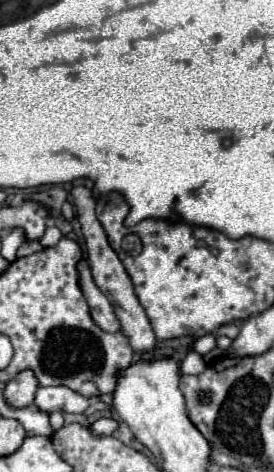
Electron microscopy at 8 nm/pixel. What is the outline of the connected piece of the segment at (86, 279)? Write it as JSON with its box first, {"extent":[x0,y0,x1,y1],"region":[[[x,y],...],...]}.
{"extent":[78,260,120,332],"region":[[[80,260],[78,262],[78,276],[80,276],[78,278],[80,288],[86,294],[86,300],[88,300],[88,306],[90,306],[90,316],[92,316],[94,324],[100,326],[106,332],[118,332],[120,330],[120,322],[118,322],[116,314],[114,314],[114,308],[112,308],[110,300],[94,284],[88,260]]]}

